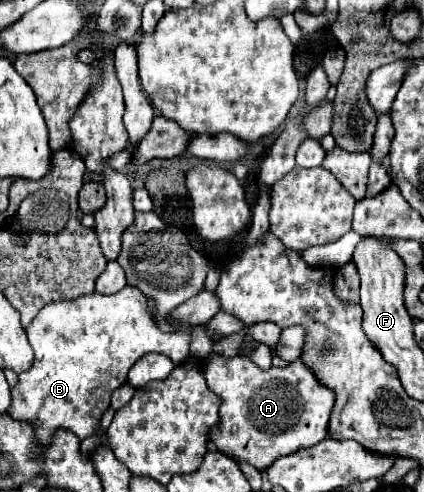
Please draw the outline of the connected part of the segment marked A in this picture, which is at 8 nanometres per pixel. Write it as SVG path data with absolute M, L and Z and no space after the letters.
M212 355L206 361L206 381L208 387L222 399L220 425L212 431L212 443L218 447L218 451L230 455L234 461L246 461L258 469L266 469L278 457L290 455L298 447L320 443L328 437L328 421L336 395L318 381L318 377L302 359L290 363L284 369L270 367L268 371L258 371L258 367L254 367L254 363L250 363L250 359L244 355L236 355L232 359Z

